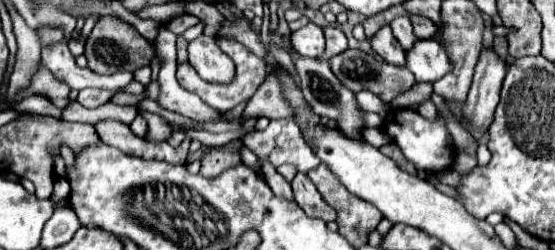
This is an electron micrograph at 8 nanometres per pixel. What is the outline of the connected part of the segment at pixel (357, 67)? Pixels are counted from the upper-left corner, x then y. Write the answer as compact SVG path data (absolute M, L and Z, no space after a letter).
M347 49L347 51L343 51L343 55L337 55L335 59L331 59L331 69L333 69L335 77L353 93L359 93L361 89L369 89L375 95L379 95L385 103L391 103L397 95L409 91L415 85L415 77L411 75L411 71L407 67L391 67L389 63L373 59L371 55L367 55L359 49Z

